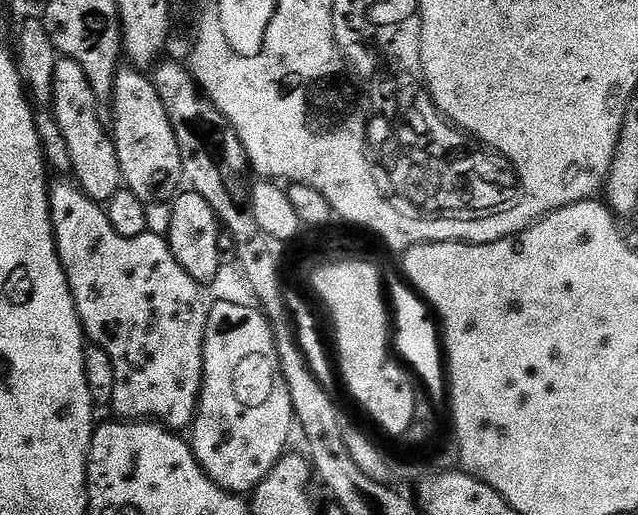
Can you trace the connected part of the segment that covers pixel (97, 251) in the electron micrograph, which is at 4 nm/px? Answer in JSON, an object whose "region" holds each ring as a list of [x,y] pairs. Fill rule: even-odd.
{"region":[[[74,183],[59,184],[56,188],[54,185],[50,194],[55,245],[83,324],[84,337],[113,358],[117,386],[113,386],[110,407],[115,408],[114,415],[120,420],[158,422],[172,430],[190,429],[195,423],[203,385],[203,343],[209,311],[208,301],[203,301],[199,289],[200,281],[185,274],[164,237],[147,231],[137,238],[121,238],[109,222],[106,207],[90,200]]]}

